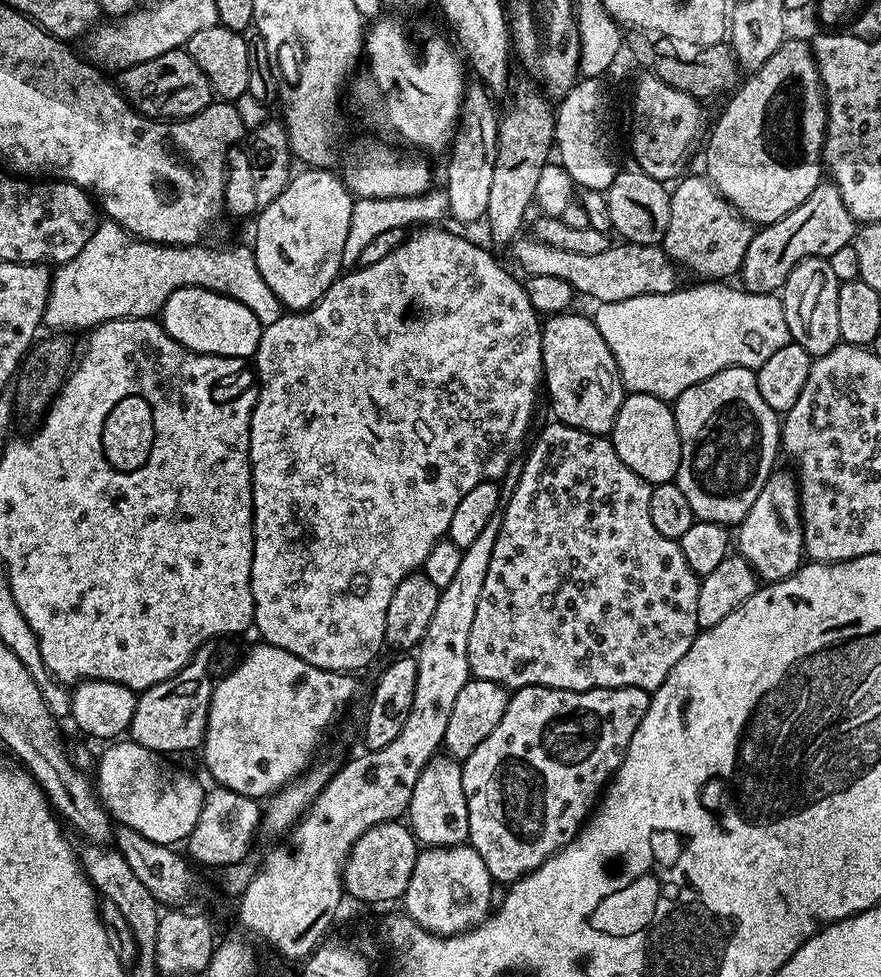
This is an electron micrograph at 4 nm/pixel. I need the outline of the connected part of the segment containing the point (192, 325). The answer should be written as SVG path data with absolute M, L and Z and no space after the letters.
M205 288L174 290L160 309L158 320L166 334L170 334L170 338L174 338L183 348L211 356L255 357L262 331L258 318L254 318L242 302Z

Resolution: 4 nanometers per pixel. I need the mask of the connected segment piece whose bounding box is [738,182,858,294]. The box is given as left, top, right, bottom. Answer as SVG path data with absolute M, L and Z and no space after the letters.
M822 182L814 190L814 194L810 194L810 198L802 202L802 206L790 210L790 214L786 214L778 222L763 225L759 230L753 231L750 246L746 246L746 256L742 258L739 283L746 292L779 293L790 270L794 270L798 262L811 256L832 256L834 250L842 250L842 246L855 241L857 227L858 221L846 210L839 188L831 182Z

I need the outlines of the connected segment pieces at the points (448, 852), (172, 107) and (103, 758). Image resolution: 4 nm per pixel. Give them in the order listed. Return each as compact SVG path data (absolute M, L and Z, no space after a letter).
M467 843L451 844L448 848L429 848L417 851L410 886L402 897L403 911L413 922L435 936L456 936L481 924L493 911L494 881L482 854Z
M175 48L153 60L125 67L120 74L118 87L124 93L124 99L137 112L154 120L185 120L214 103L210 78L202 74L198 62L194 62L194 58L190 58L190 54L184 48Z
M131 738L112 742L94 764L94 787L100 797L101 804L108 815L117 825L138 830L146 838L150 838L159 844L171 844L173 846L187 841L188 835L194 830L198 822L198 814L202 814L202 802L206 791L205 785L200 785L192 776L184 772L175 772L168 764L163 764L161 757L150 751L146 746L137 744Z

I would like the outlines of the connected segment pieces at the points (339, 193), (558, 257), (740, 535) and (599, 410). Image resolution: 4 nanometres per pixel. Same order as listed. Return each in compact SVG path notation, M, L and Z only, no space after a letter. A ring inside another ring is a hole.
M308 168L297 171L289 179L288 184L264 208L261 208L255 217L256 223L256 244L254 251L258 270L262 273L262 278L266 278L266 286L274 290L274 294L279 298L285 309L302 312L305 308L313 308L324 296L326 290L336 281L336 277L341 275L343 269L342 254L345 249L346 234L350 227L350 216L354 197L344 185L343 179L339 175L335 176L335 171L326 168Z
M524 234L512 241L510 253L525 277L547 274L550 278L562 278L570 282L577 293L589 296L596 304L626 302L626 298L638 298L646 294L670 294L677 291L678 269L660 244L613 243L602 254L573 254L570 250L558 250L531 235Z
M773 471L762 486L754 506L734 532L735 551L755 570L761 581L773 584L799 570L804 554L804 523L800 521L800 493L791 475ZM737 531L737 532L736 532Z
M569 310L558 316L547 317L540 330L542 346L542 384L548 388L548 400L552 403L552 412L557 421L566 426L574 426L578 430L586 430L595 436L608 436L611 433L618 410L622 406L626 389L620 380L620 371L614 362L614 354L610 354L610 346L602 338L598 326L591 319L575 316Z

